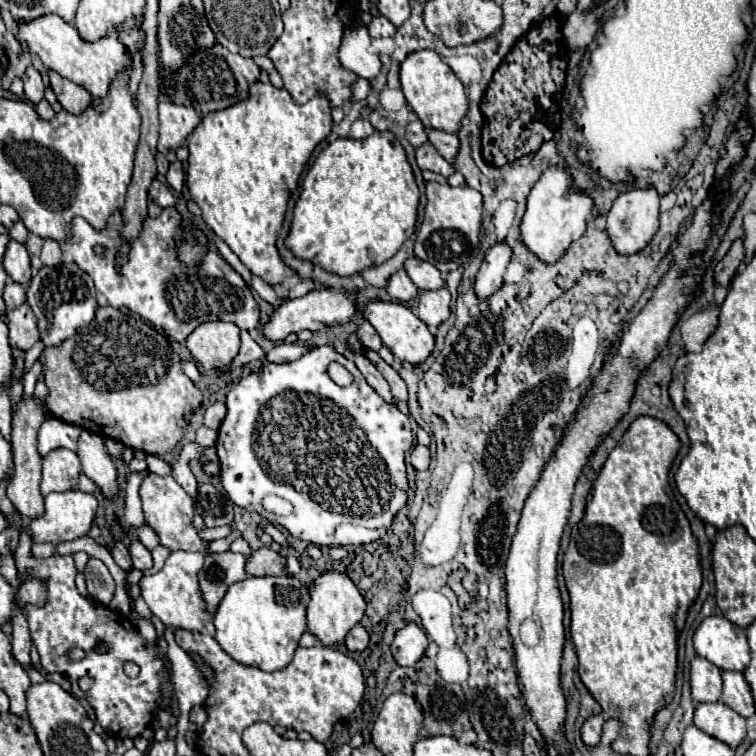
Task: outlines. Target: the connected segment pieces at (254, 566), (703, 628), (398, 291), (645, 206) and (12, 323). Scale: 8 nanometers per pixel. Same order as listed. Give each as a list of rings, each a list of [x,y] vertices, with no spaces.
[[[268,547],[254,551],[246,561],[246,573],[254,575],[254,577],[282,575],[284,567],[286,567],[286,559],[280,553],[270,551]]]
[[[722,615],[706,617],[692,641],[696,653],[722,671],[744,671],[750,663],[746,631]]]
[[[398,269],[396,273],[390,275],[390,279],[386,281],[386,291],[396,301],[410,301],[418,293],[416,285],[408,279],[408,275],[406,275],[404,269]]]
[[[634,189],[618,195],[606,217],[606,233],[612,241],[612,247],[620,255],[636,255],[650,243],[650,239],[658,231],[658,199],[660,197],[656,189]]]
[[[24,303],[18,309],[12,309],[8,315],[8,329],[10,329],[10,347],[28,351],[40,337],[36,337],[36,317],[30,307]]]

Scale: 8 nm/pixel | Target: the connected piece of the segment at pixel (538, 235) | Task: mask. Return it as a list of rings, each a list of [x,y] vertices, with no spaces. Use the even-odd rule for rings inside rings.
[[[550,165],[528,195],[526,213],[520,223],[520,241],[538,261],[546,265],[556,263],[566,253],[570,243],[580,239],[580,235],[586,231],[586,217],[592,211],[592,199],[570,191],[570,185],[572,177],[564,171],[564,167]]]

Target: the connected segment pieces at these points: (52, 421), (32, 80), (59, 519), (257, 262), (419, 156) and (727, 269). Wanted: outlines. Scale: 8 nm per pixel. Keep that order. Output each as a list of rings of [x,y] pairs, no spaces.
[[[46,415],[42,421],[42,427],[38,429],[38,453],[44,457],[48,451],[56,447],[66,447],[76,451],[78,433],[80,433],[78,425],[70,425],[66,421]]]
[[[28,67],[22,79],[24,79],[24,95],[28,97],[30,103],[38,105],[44,99],[44,83],[40,73],[34,67]]]
[[[74,489],[74,491],[50,493],[44,499],[44,505],[46,505],[44,515],[40,519],[30,521],[28,529],[30,529],[36,543],[52,541],[54,545],[58,545],[62,541],[74,541],[78,537],[88,535],[88,531],[92,527],[92,521],[94,521],[94,515],[96,515],[96,509],[98,509],[98,499],[92,493],[84,493],[84,491]]]
[[[258,81],[250,85],[250,95],[242,103],[224,111],[202,115],[200,125],[186,139],[186,147],[190,151],[186,185],[192,199],[202,209],[202,219],[240,257],[240,261],[266,283],[282,283],[288,273],[294,275],[278,255],[276,235],[282,229],[288,199],[298,185],[304,163],[308,163],[314,147],[330,135],[330,129],[330,101],[324,93],[318,93],[308,103],[298,105],[286,89],[276,89],[272,83]]]
[[[424,143],[422,147],[416,149],[416,163],[420,169],[428,169],[428,171],[440,173],[444,177],[454,173],[454,167],[430,143]]]
[[[738,239],[738,241],[732,243],[730,251],[714,267],[714,283],[718,287],[726,287],[730,283],[730,279],[734,277],[738,265],[742,261],[742,257],[744,257],[744,249],[742,249],[742,241]]]

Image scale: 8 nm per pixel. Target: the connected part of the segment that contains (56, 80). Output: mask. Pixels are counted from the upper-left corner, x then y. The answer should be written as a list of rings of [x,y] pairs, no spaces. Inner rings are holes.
[[[48,71],[48,79],[50,79],[50,87],[52,87],[52,91],[64,111],[78,115],[92,101],[92,95],[84,87],[60,77],[56,71]]]

